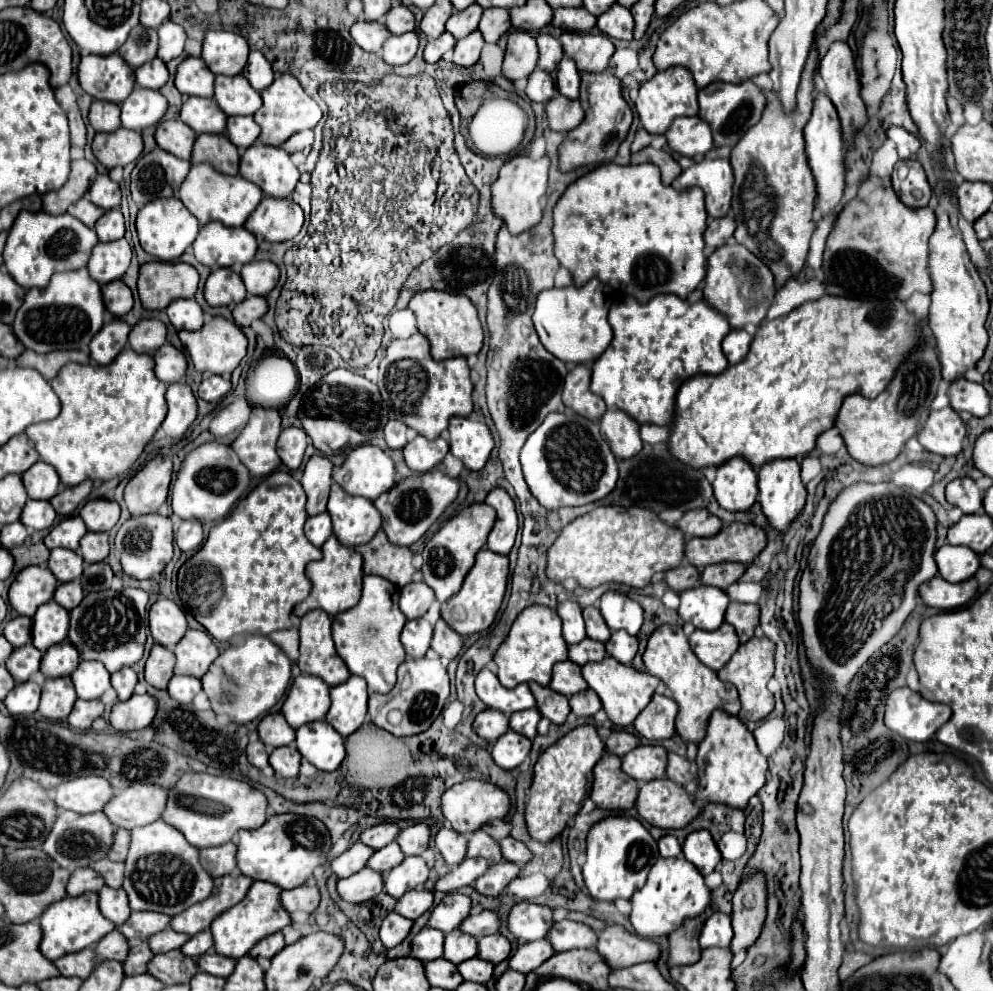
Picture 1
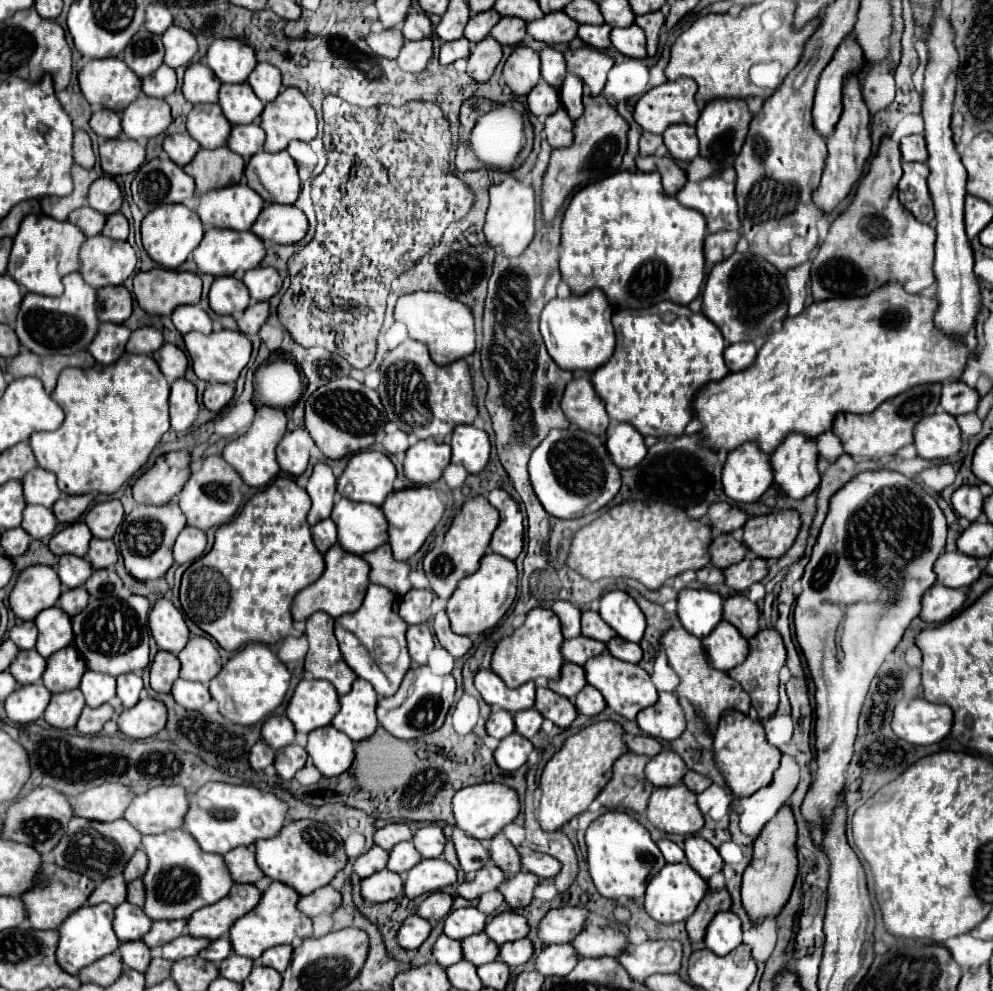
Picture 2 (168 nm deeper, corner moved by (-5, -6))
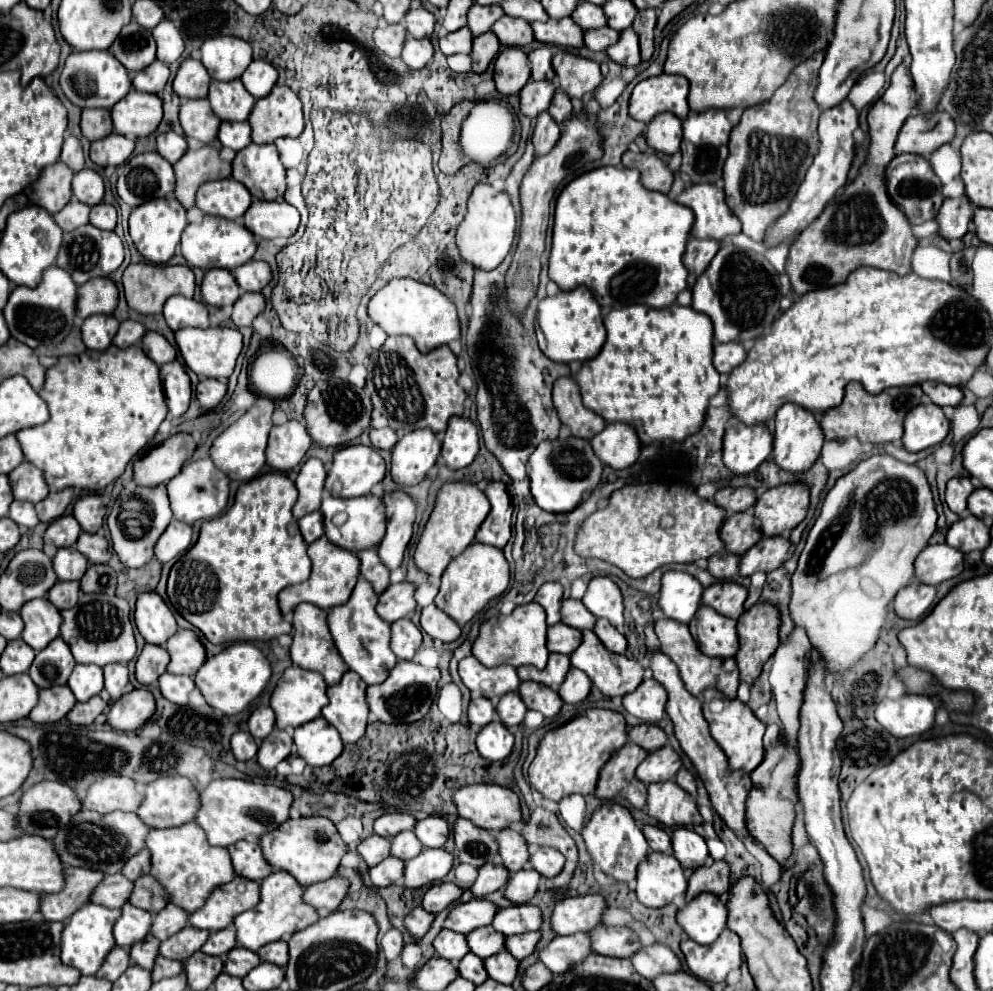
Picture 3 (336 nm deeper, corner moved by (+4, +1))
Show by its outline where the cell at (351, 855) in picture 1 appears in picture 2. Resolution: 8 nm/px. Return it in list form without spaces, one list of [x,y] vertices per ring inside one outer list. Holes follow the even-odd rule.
[[[374,845],[370,851],[366,851],[364,855],[360,855],[354,861],[354,873],[358,873],[362,879],[370,877],[376,871],[382,871],[388,863],[388,851],[380,849],[378,845]]]

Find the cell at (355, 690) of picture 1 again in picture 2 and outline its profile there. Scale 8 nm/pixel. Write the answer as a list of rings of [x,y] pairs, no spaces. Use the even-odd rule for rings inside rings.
[[[356,679],[352,685],[352,691],[340,697],[340,711],[334,717],[332,725],[346,733],[354,743],[368,739],[376,727],[378,727],[378,719],[376,719],[376,701],[378,695],[372,689],[372,685],[364,679]]]

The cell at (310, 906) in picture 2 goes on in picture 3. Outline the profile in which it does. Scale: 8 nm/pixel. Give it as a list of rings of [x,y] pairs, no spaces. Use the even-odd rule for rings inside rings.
[[[329,878],[319,884],[311,884],[303,892],[303,900],[313,906],[313,908],[327,908],[327,910],[337,910],[341,900],[345,898],[349,888],[349,882],[343,878]]]

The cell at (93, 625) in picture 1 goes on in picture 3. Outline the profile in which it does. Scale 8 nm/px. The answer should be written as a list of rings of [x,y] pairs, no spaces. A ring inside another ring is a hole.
[[[81,592],[81,598],[77,606],[63,610],[63,624],[61,624],[61,638],[69,644],[75,662],[79,664],[127,664],[135,652],[135,630],[131,622],[131,608],[125,598],[109,596],[109,594],[85,594]]]

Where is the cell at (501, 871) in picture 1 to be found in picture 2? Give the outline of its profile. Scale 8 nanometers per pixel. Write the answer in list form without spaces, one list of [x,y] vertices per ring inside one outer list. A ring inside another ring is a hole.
[[[520,871],[514,877],[508,877],[498,891],[504,895],[506,903],[512,909],[520,909],[520,907],[528,907],[534,899],[534,889],[540,883],[540,879],[528,871]]]

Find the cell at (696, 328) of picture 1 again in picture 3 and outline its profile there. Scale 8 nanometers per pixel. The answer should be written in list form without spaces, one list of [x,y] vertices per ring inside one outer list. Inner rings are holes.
[[[633,304],[611,310],[605,316],[605,328],[605,346],[575,376],[583,404],[607,422],[627,422],[645,444],[685,440],[697,432],[711,396],[721,388],[721,374],[711,362],[711,320],[691,306],[673,304],[655,310]]]

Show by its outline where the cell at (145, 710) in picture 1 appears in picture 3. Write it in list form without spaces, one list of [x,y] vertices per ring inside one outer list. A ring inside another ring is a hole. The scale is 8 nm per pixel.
[[[135,688],[109,706],[107,722],[121,732],[139,730],[155,712],[155,698],[147,688]]]

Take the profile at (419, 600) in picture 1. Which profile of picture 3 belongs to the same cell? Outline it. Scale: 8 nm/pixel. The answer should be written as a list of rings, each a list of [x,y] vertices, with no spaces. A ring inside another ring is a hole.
[[[401,582],[401,584],[391,584],[379,596],[377,614],[387,622],[395,622],[399,618],[411,616],[415,608],[417,608],[415,586],[411,582]]]

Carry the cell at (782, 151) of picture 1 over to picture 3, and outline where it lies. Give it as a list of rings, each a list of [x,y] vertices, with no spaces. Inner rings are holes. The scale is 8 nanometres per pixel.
[[[825,48],[817,50],[817,54],[809,56],[807,62],[797,64],[797,68],[791,70],[789,78],[775,90],[775,94],[743,112],[741,122],[733,128],[731,140],[729,140],[729,158],[723,168],[723,180],[725,180],[725,200],[733,214],[741,220],[743,234],[747,234],[755,242],[763,242],[767,228],[789,210],[789,202],[793,200],[793,194],[797,194],[797,186],[803,182],[807,168],[811,166],[815,154],[817,154],[817,122],[819,122],[819,110],[813,102],[813,92],[817,84],[817,72],[823,64]]]

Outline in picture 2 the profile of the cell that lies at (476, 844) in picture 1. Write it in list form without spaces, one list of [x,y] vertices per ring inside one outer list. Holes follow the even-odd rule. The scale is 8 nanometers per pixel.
[[[498,833],[498,835],[488,843],[488,849],[490,849],[492,861],[494,861],[508,877],[512,877],[514,873],[518,873],[518,871],[522,869],[518,849],[516,849],[502,833]]]

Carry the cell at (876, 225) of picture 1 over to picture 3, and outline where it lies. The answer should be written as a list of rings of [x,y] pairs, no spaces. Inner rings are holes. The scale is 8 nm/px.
[[[901,64],[893,72],[891,86],[887,88],[887,92],[869,110],[869,116],[867,116],[867,122],[869,122],[869,152],[867,152],[865,166],[859,170],[857,178],[851,184],[845,186],[841,198],[839,200],[831,200],[825,206],[825,210],[821,212],[821,216],[817,220],[813,220],[797,236],[797,240],[791,244],[785,272],[789,274],[791,286],[797,292],[797,296],[803,296],[805,292],[811,292],[811,290],[837,286],[839,282],[845,282],[847,276],[853,270],[861,268],[861,266],[875,266],[875,268],[891,270],[891,272],[895,272],[899,276],[907,276],[911,272],[911,256],[913,256],[913,252],[917,248],[917,238],[915,238],[915,234],[911,230],[911,222],[905,218],[905,214],[901,214],[901,210],[887,196],[887,190],[885,190],[885,168],[895,158],[893,146],[895,146],[897,134],[899,134],[905,118],[909,116],[911,108],[915,108],[915,102],[917,102],[917,94],[913,92],[913,82],[911,82],[911,78],[907,74],[907,66]]]

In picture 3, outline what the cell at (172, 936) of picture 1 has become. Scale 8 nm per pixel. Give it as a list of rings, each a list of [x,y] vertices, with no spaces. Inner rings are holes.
[[[185,926],[181,932],[169,936],[165,942],[161,942],[159,946],[159,954],[165,958],[173,958],[173,960],[185,960],[189,958],[189,954],[201,950],[201,946],[205,944],[209,932],[207,930],[199,930],[193,926]]]

